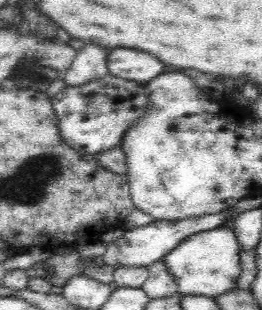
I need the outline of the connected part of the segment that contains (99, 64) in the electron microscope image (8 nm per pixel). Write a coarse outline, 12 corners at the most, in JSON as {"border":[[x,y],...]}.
{"border":[[89,43],[61,78],[77,87],[107,74],[107,51]]}

